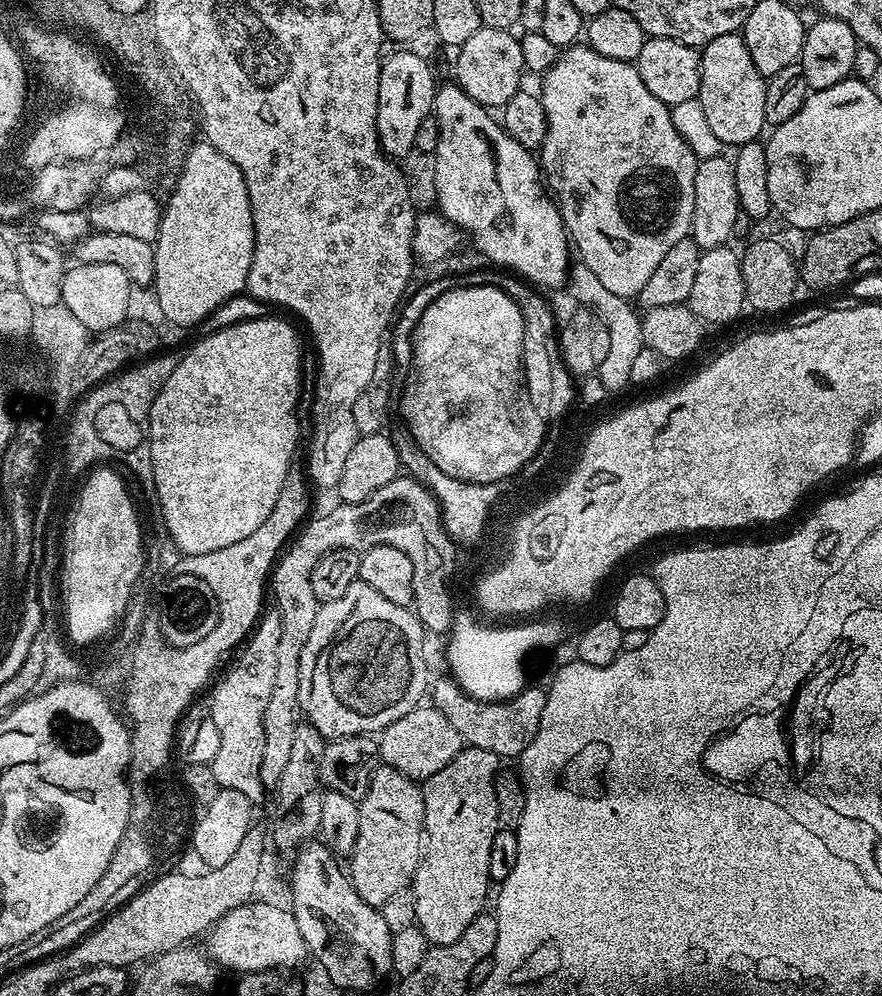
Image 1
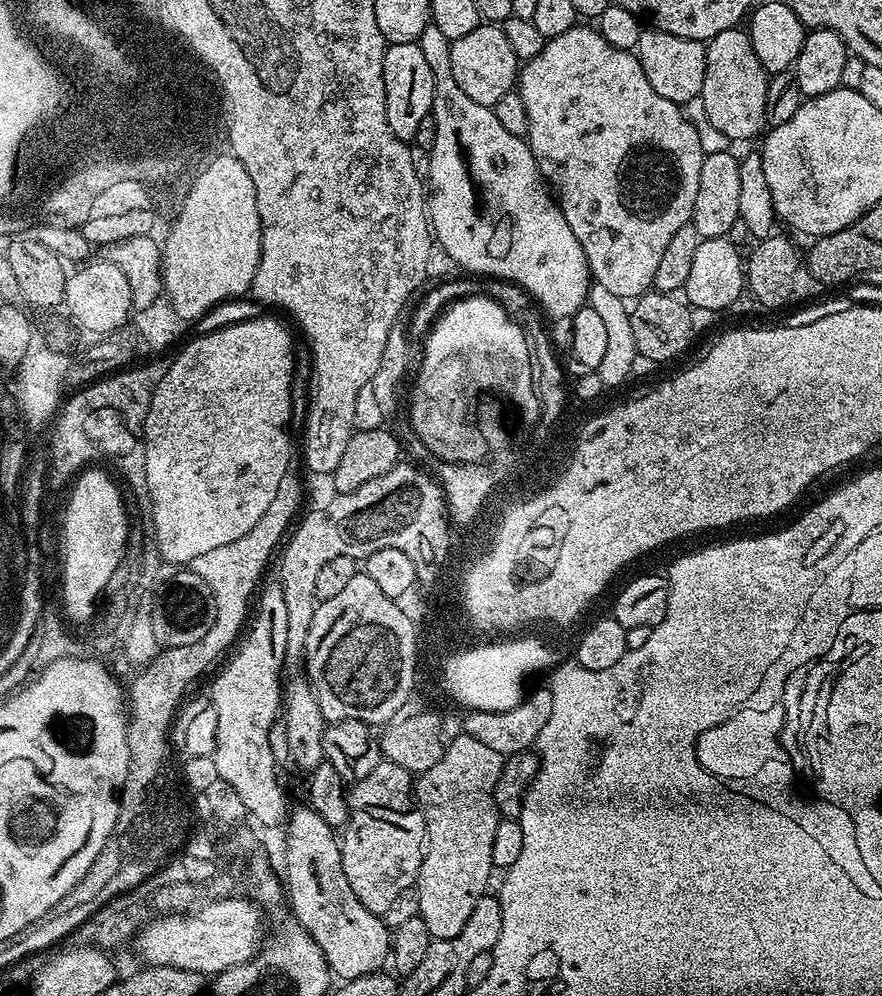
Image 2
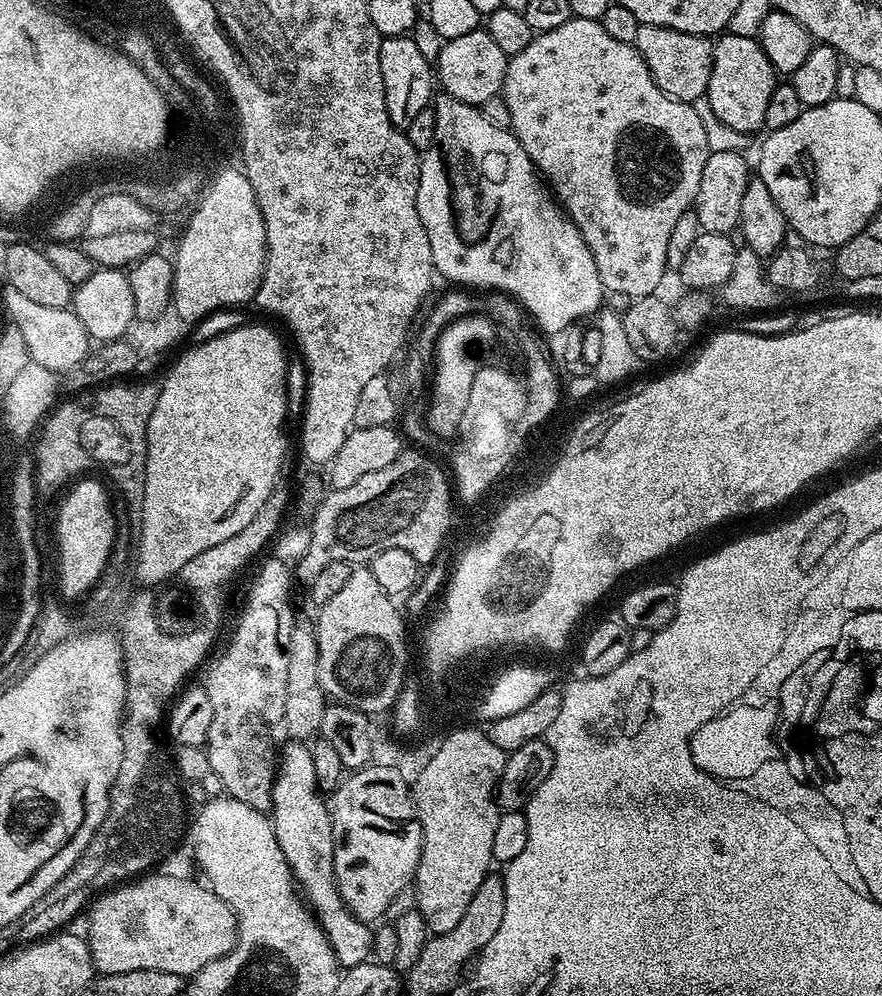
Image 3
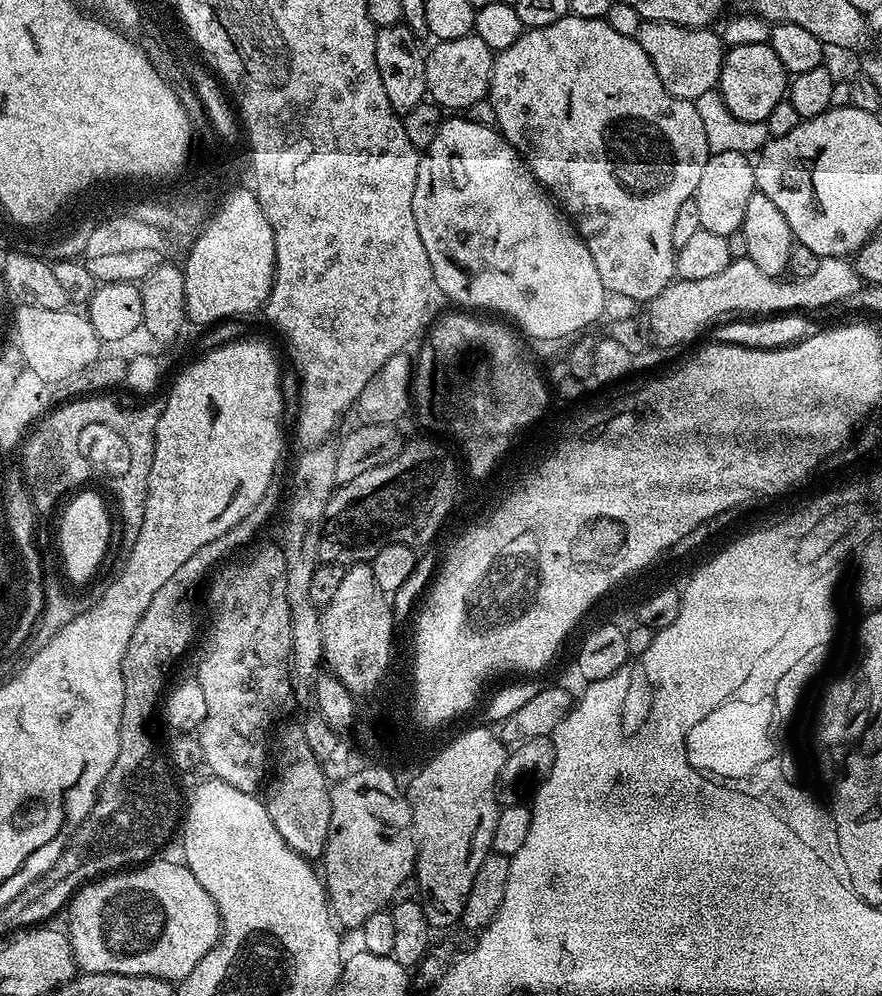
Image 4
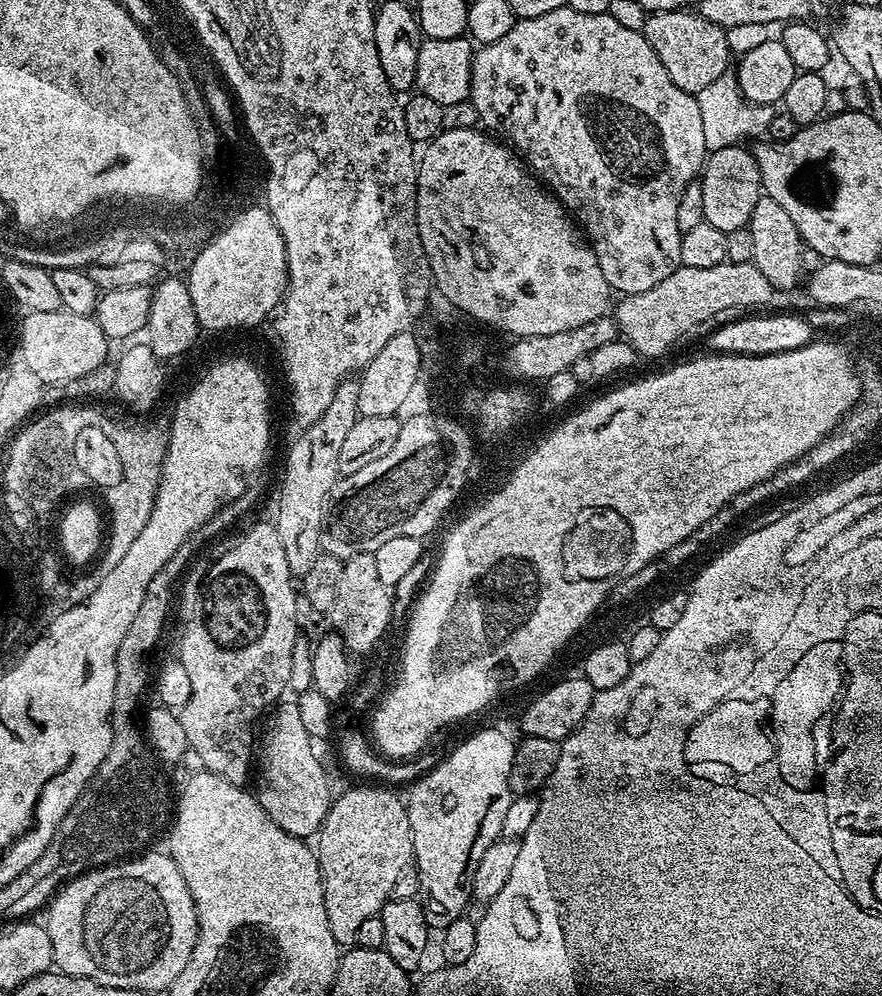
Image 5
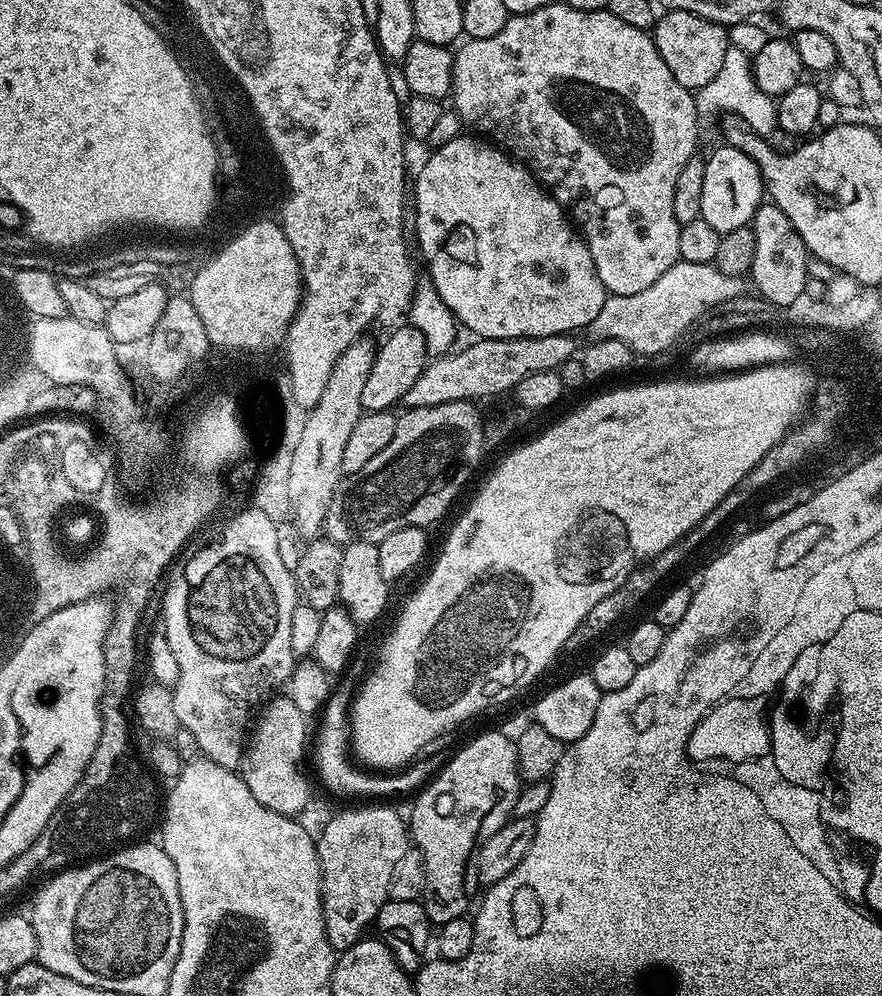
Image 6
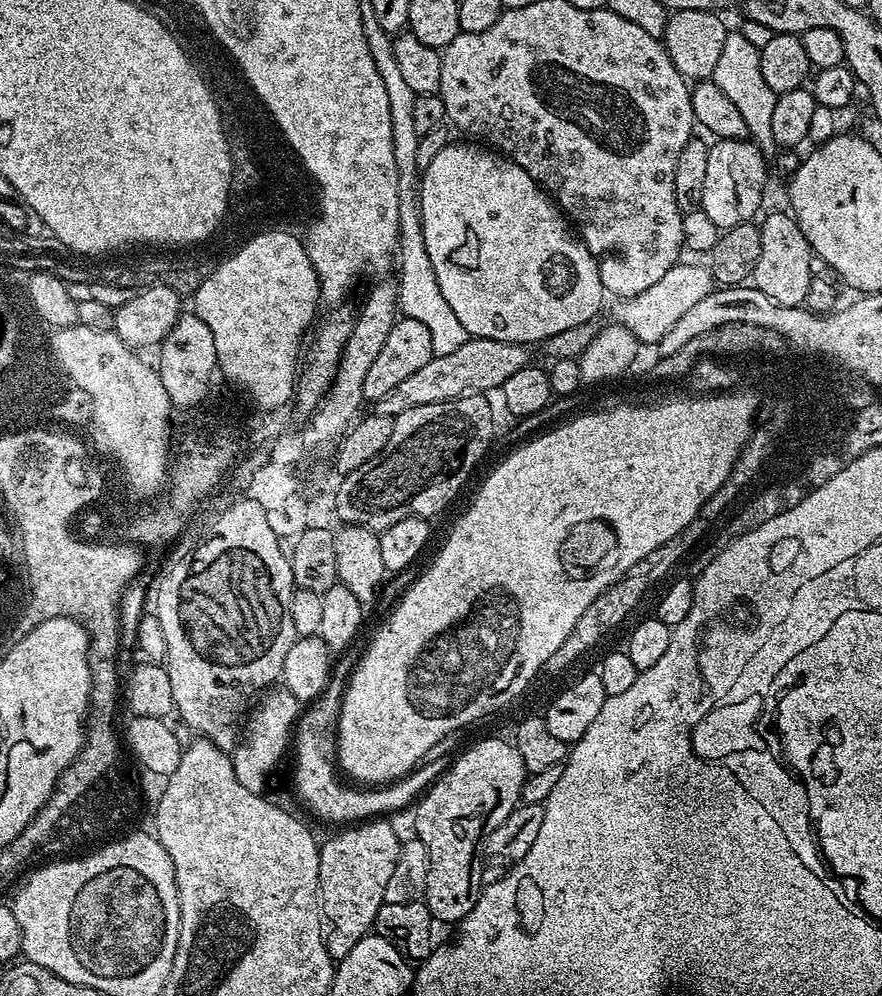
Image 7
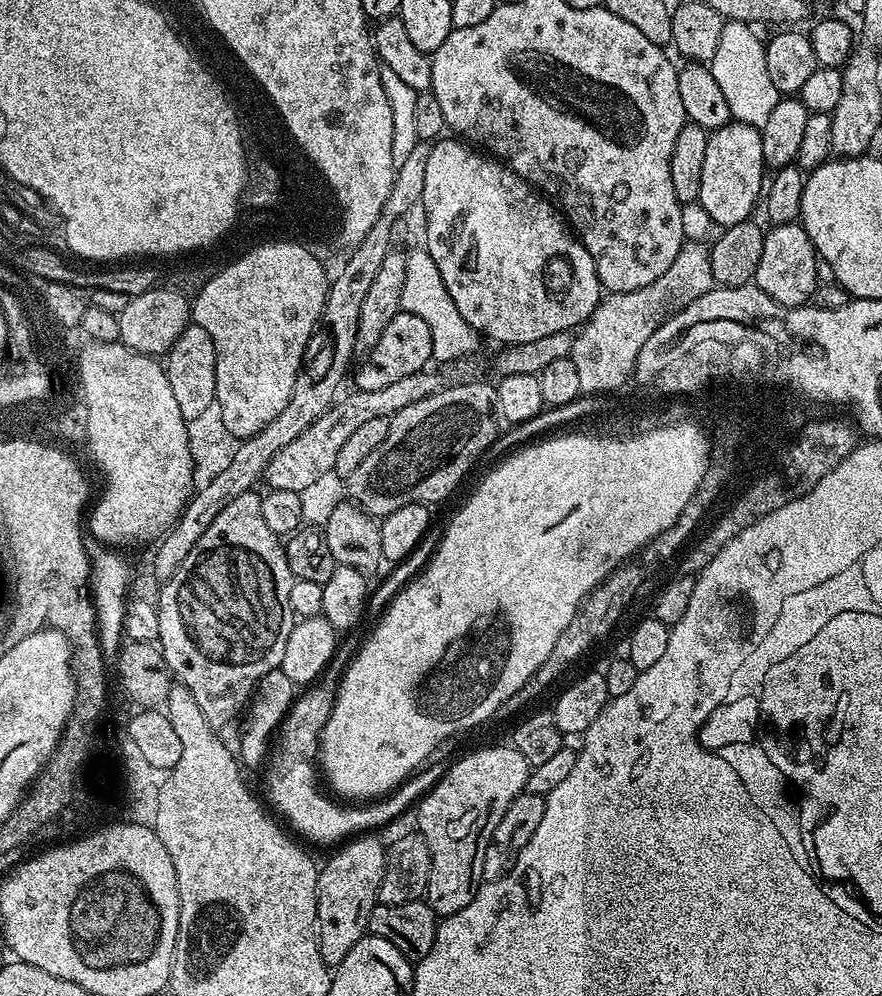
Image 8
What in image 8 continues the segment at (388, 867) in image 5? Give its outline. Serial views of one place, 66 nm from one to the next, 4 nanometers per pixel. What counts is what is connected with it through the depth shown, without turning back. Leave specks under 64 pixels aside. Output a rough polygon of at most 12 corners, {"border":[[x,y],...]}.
{"border":[[361,834],[316,878],[316,941],[335,966],[368,932],[388,861]]}

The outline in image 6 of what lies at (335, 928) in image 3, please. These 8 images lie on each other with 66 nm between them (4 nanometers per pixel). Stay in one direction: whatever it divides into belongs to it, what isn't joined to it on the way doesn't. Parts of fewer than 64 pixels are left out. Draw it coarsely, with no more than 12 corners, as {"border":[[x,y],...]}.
{"border":[[288,694],[259,709],[238,774],[262,806],[299,817],[309,717]]}

